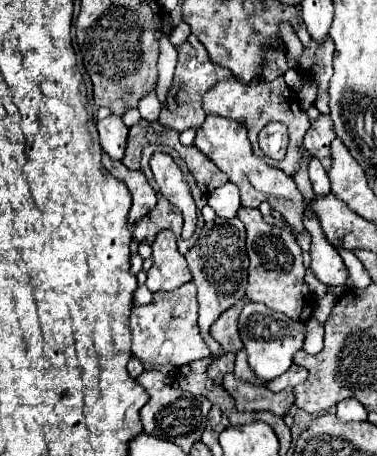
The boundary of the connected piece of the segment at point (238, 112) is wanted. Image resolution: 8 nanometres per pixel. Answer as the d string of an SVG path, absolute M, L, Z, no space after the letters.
M229 77L223 79L219 83L215 83L205 95L203 95L203 111L205 113L213 113L213 115L221 115L221 117L229 117L241 123L247 123L248 137L252 146L259 145L256 137L260 131L271 121L279 121L285 123L289 129L289 147L285 159L277 163L277 167L289 175L293 175L297 171L297 161L299 161L299 147L303 143L303 135L309 129L309 117L305 111L301 111L299 107L299 97L295 91L291 91L285 83L283 77L277 77L273 81L259 81L255 83L255 87L245 87L239 79Z

